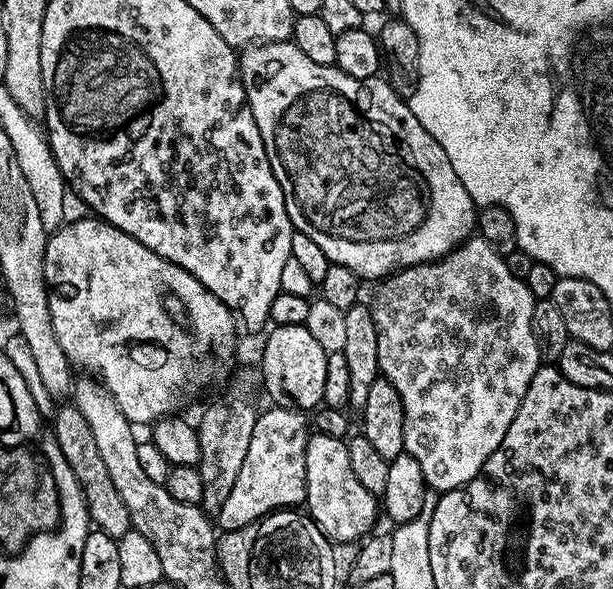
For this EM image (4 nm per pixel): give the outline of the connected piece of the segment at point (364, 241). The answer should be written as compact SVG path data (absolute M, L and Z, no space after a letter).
M289 40L250 44L240 49L239 67L245 97L251 106L255 126L259 126L259 134L267 150L267 162L271 162L271 170L275 174L275 182L279 182L283 190L287 214L293 227L315 241L323 250L323 254L327 254L330 264L347 266L347 270L351 270L362 281L377 282L403 268L425 264L429 260L439 260L474 235L478 209L471 194L467 194L463 182L459 182L459 174L455 174L455 166L451 166L451 158L447 158L443 146L439 146L439 142L435 142L435 138L431 138L431 134L423 130L419 118L415 118L409 108L406 97L399 96L388 79L356 80L343 74L343 70L334 65L319 66L319 62L311 62L311 58L307 58L307 54L303 54L303 50L299 50L299 46Z

